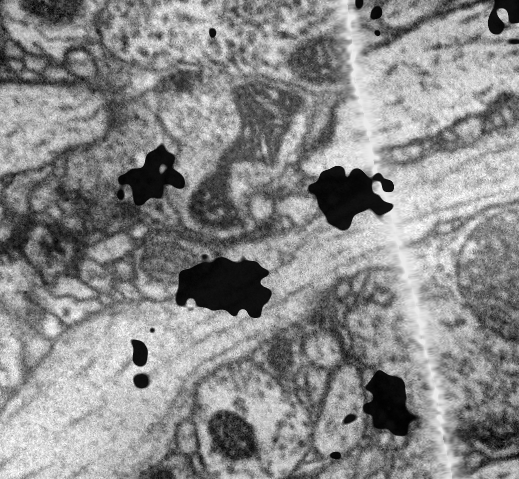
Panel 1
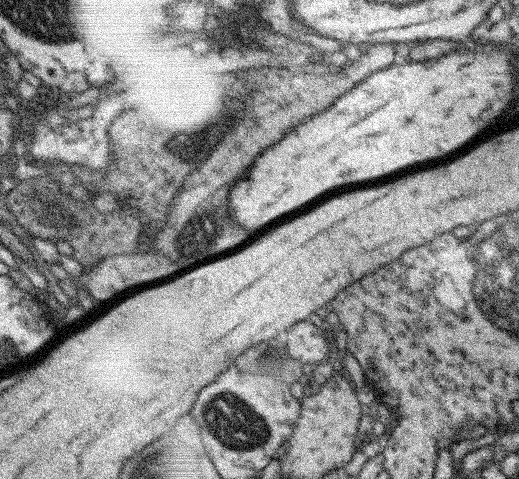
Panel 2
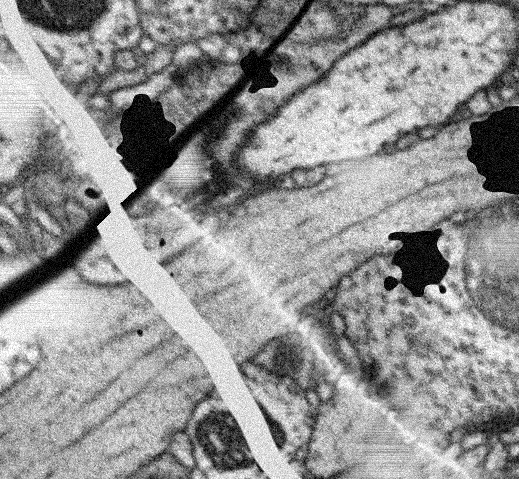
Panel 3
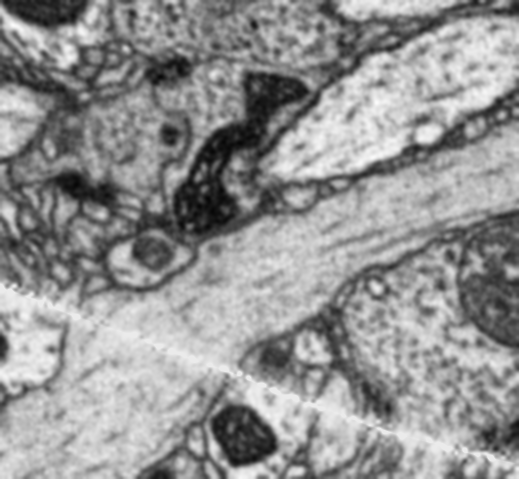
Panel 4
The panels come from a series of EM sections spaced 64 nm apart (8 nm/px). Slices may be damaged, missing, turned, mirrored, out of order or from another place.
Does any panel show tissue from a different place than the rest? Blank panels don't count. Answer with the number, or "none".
none

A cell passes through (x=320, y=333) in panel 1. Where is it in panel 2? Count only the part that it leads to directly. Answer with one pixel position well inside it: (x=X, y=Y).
(x=305, y=345)

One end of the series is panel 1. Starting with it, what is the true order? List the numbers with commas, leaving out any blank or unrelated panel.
1, 4, 3, 2

